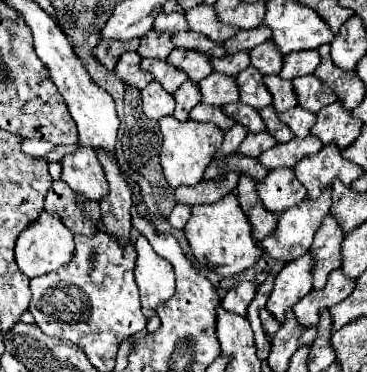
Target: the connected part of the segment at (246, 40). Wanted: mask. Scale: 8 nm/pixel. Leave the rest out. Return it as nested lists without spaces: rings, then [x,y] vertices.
[[[261,24],[261,26],[251,28],[251,30],[239,30],[223,46],[225,46],[227,54],[233,54],[233,52],[239,52],[239,50],[253,50],[255,46],[263,44],[269,38],[271,38],[271,30],[267,30],[267,26]]]

